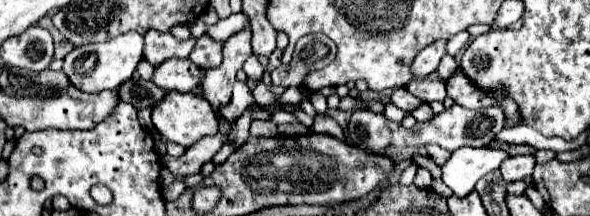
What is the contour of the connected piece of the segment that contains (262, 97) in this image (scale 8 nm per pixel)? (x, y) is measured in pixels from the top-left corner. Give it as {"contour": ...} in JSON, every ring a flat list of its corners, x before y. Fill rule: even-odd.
{"contour":[[259,82,259,84,255,86,253,98,255,98,255,104,271,104,273,100,279,100,277,96,273,96,273,94,267,90,267,86,265,86,263,82]]}

